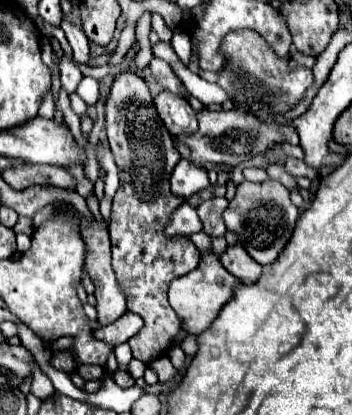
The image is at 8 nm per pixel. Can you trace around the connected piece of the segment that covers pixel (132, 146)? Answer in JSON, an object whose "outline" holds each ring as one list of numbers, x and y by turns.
{"outline":[[125,71,115,77,105,101,105,129,121,177,109,219,113,271,119,285,127,293,127,309,137,313,145,323,143,329,127,343,131,345,135,359,151,363,173,347,173,341,181,331,181,321,167,301,169,283,175,277,193,271,199,265,201,255,187,235,165,235,171,213,185,201,183,197,175,197,169,187,171,173,181,155,171,139,171,133,167,133,167,127,155,113,149,87,137,73]]}

